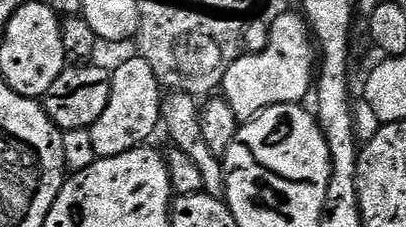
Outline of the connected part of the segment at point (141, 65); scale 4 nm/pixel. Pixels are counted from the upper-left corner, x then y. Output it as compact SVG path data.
M132 54L128 60L121 61L111 72L109 106L105 106L105 114L101 114L89 130L96 157L113 158L117 154L144 147L158 128L160 131L164 99L165 89L157 74L153 74L153 66L149 66L143 56Z

